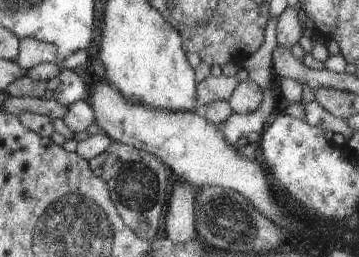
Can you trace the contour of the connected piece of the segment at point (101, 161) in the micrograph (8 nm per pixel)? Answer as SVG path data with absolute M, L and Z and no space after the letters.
M113 142L104 153L91 158L89 163L94 174L108 183L110 194L118 205L117 210L124 222L142 239L155 238L170 186L168 183L170 169L162 159L122 142Z

